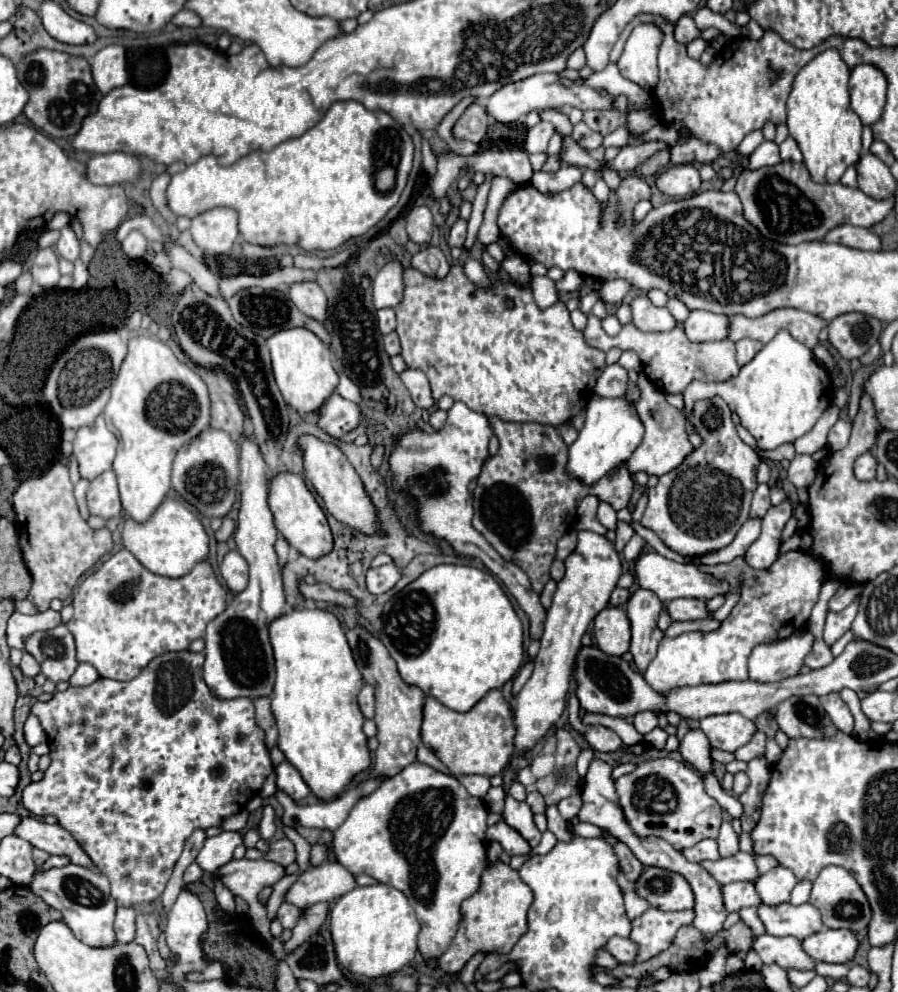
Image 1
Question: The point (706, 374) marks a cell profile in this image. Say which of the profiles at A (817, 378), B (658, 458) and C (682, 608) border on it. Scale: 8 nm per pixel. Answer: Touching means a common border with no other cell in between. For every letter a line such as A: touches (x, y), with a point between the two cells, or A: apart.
A: touches (710, 381)
B: touches (652, 382)
C: apart

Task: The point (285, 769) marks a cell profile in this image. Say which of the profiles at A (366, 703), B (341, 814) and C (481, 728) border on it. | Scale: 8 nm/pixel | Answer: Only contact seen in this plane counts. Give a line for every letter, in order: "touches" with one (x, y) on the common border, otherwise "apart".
A: apart
B: touches (288, 796)
C: apart

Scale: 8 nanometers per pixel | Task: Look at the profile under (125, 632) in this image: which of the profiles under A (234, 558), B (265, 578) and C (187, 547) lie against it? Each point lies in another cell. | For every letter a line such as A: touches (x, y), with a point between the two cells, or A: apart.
A: touches (222, 581)
B: touches (213, 619)
C: touches (158, 573)

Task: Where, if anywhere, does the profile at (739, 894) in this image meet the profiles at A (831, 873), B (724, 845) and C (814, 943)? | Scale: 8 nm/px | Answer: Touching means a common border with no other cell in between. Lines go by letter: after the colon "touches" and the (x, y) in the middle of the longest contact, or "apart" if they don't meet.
A: apart
B: apart
C: apart

